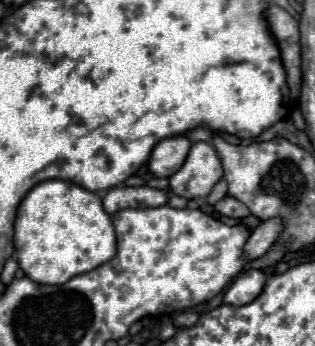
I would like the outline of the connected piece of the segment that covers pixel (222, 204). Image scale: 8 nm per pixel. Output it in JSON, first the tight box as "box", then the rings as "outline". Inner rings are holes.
{"box":[214,196,250,220],"outline":[[[224,196],[220,202],[216,202],[216,206],[214,206],[222,216],[228,216],[228,218],[236,218],[236,220],[240,220],[240,218],[246,218],[250,212],[248,212],[248,208],[242,204],[242,202],[238,202],[236,198],[232,198],[232,196]]]}

